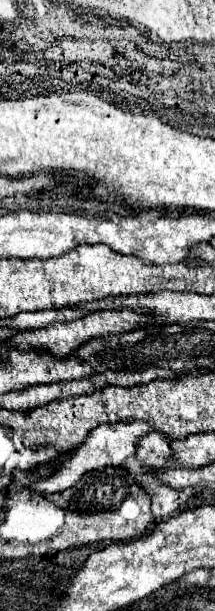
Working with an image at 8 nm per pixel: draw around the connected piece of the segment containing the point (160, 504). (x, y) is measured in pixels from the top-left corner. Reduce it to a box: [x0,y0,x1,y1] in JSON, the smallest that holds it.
[124,458,196,523]

